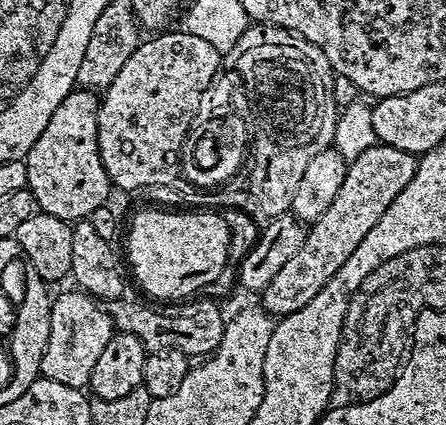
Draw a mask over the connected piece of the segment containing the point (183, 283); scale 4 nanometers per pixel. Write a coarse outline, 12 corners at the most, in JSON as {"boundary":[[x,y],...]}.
{"boundary":[[206,208],[138,210],[124,258],[149,297],[205,291],[230,229]]}

